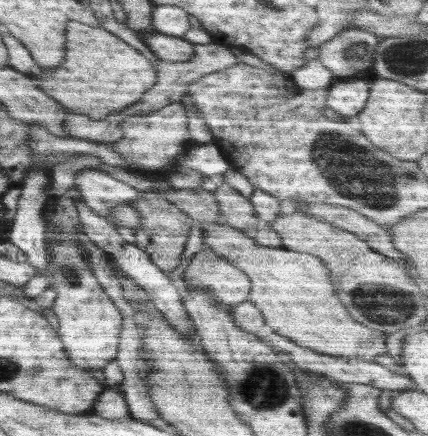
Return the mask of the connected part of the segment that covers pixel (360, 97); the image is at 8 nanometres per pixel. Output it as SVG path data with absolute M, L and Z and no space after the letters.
M343 79L328 87L326 107L333 109L343 117L355 117L369 99L371 83L365 79Z

